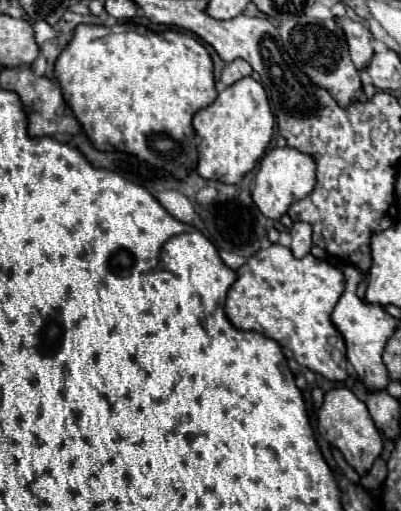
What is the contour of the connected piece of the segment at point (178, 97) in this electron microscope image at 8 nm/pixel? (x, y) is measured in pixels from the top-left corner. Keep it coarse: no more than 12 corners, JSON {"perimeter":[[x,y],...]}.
{"perimeter":[[77,25],[53,73],[83,131],[179,179],[217,97],[195,37]]}

